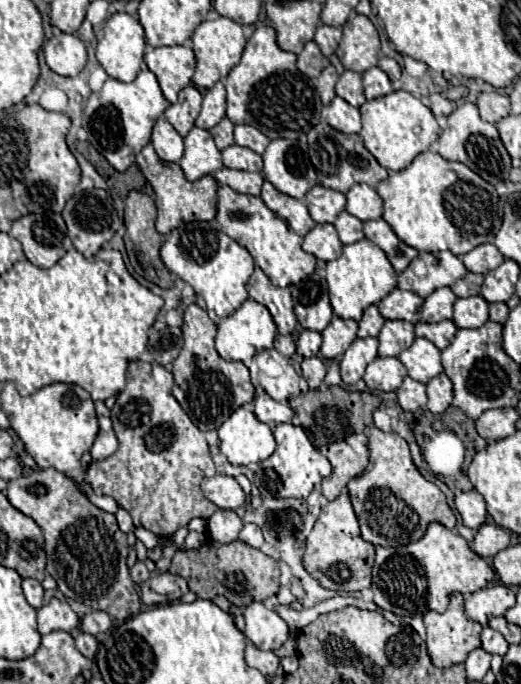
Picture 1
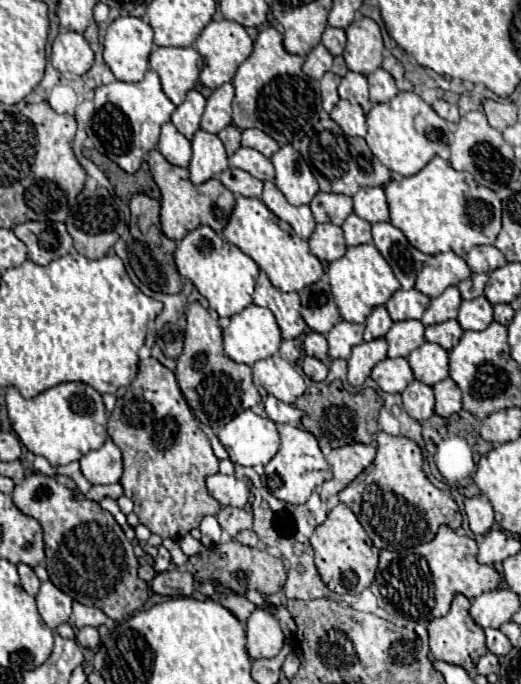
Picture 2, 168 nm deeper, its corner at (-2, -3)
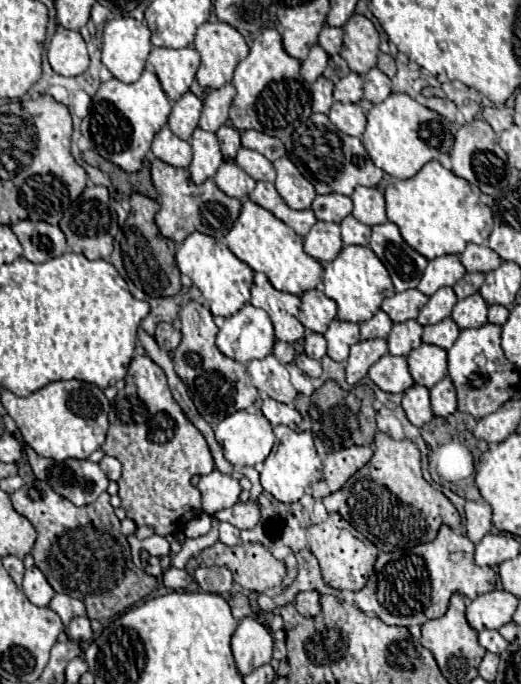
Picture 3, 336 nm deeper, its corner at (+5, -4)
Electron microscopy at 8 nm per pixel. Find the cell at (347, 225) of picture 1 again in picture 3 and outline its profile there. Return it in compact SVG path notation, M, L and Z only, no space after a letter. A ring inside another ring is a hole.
M347 215L341 221L341 237L345 245L369 245L371 227L357 221L353 215Z

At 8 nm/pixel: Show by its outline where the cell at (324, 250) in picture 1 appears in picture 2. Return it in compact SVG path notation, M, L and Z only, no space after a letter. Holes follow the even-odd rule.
M316 224L316 230L308 242L310 252L322 262L334 262L346 252L342 228L334 224Z

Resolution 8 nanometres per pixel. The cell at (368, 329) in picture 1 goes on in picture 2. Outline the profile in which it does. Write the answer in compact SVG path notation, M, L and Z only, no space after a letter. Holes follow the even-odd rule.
M378 306L372 310L372 314L366 318L366 332L364 340L374 340L386 336L386 332L392 328L392 318L388 316L388 310L384 306Z

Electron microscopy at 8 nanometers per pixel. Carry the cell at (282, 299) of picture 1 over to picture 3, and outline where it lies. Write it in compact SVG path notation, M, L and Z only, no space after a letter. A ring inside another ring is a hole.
M255 273L255 281L251 285L251 305L267 311L279 341L293 343L303 337L305 327L295 317L299 303L301 301L297 295L277 291L263 273Z

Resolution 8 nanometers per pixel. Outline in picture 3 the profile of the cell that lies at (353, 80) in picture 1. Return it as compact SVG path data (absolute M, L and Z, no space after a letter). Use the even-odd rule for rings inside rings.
M357 73L345 75L335 85L333 97L335 97L335 101L341 101L341 103L359 103L363 97L363 77Z

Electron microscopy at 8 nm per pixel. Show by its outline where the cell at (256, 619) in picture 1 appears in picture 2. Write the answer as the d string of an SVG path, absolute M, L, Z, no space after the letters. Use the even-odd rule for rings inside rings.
M254 610L246 622L246 652L252 660L274 658L280 654L284 644L284 634L278 620L264 612Z

